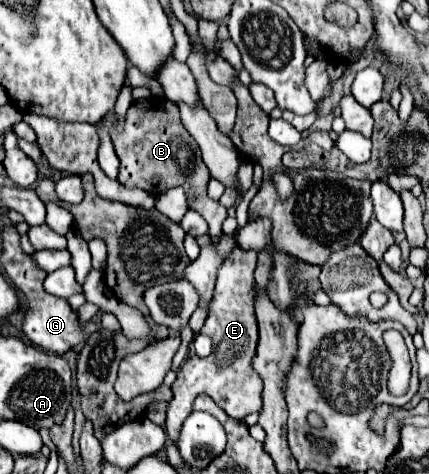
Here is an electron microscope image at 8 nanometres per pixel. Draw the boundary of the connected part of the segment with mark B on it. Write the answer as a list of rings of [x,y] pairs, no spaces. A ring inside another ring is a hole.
[[[147,98],[133,102],[125,114],[125,120],[121,124],[121,132],[115,132],[117,126],[117,114],[107,114],[95,128],[105,128],[111,136],[113,148],[121,160],[119,168],[119,182],[129,188],[141,188],[153,196],[163,194],[165,190],[173,186],[183,186],[187,196],[189,196],[189,208],[197,210],[209,224],[209,236],[217,238],[221,232],[221,224],[227,216],[225,208],[221,208],[219,202],[211,200],[207,192],[207,182],[209,182],[209,172],[207,166],[203,164],[201,150],[191,138],[191,134],[183,128],[181,118],[179,118],[179,108],[173,102],[165,102],[165,98]],[[197,194],[197,200],[191,196]]]

